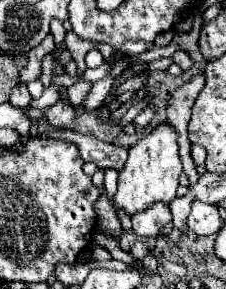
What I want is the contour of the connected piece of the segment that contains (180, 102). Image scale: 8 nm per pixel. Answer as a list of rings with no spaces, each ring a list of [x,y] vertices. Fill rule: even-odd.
[[[197,74],[191,82],[187,82],[185,86],[177,88],[173,98],[169,100],[167,106],[167,122],[175,128],[177,132],[177,144],[179,144],[179,158],[183,162],[183,172],[189,176],[189,184],[193,186],[199,180],[199,174],[195,170],[195,162],[191,158],[191,142],[187,138],[187,124],[191,118],[191,108],[195,98],[199,96],[201,88],[205,84],[205,76]]]

